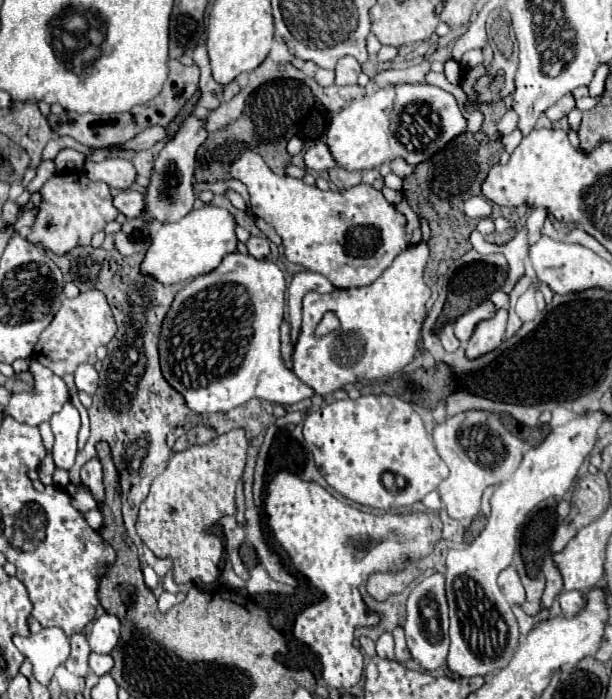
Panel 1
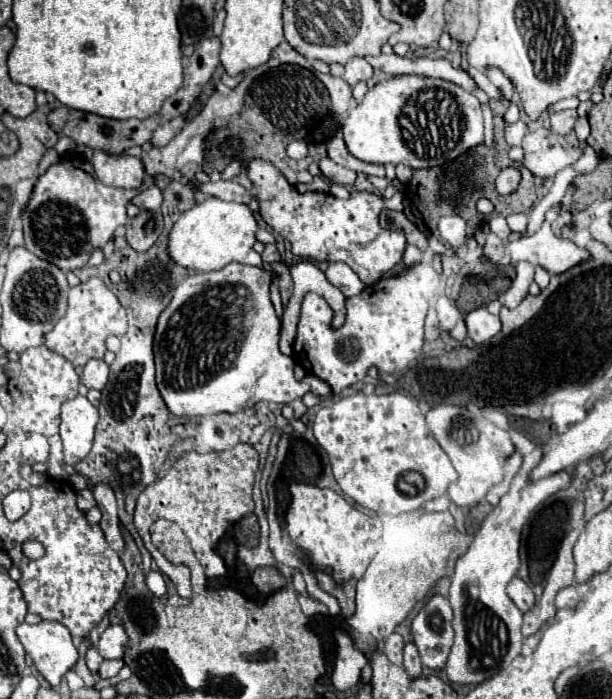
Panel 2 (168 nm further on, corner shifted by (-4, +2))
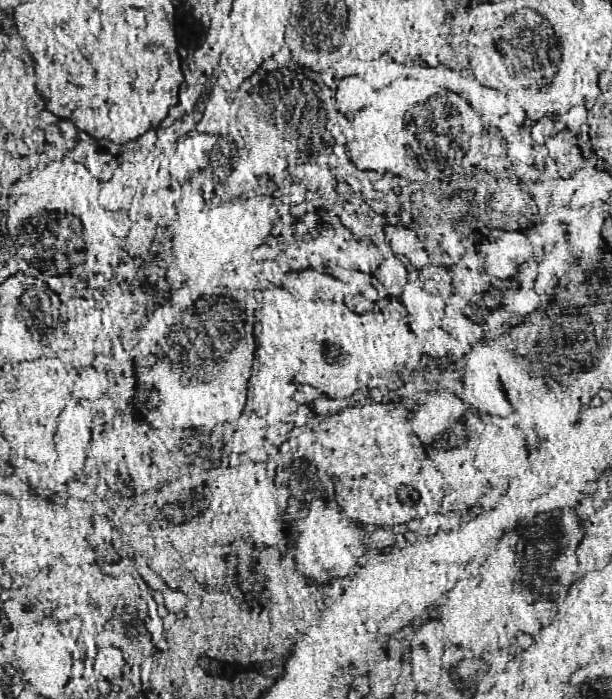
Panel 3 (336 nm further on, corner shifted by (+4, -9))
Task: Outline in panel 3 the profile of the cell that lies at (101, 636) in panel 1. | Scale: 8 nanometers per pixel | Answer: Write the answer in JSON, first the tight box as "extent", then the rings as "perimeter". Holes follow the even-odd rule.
{"extent":[94,646,124,680],"perimeter":[[[106,646],[106,648],[98,650],[96,660],[94,660],[94,670],[104,680],[116,680],[116,678],[120,678],[122,666],[124,666],[124,660],[122,660],[122,652],[118,648]]]}

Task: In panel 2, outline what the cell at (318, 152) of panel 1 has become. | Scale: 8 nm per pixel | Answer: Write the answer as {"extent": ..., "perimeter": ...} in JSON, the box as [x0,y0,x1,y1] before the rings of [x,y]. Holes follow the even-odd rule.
{"extent":[327,131,384,175],"perimeter":[[[340,131],[328,140],[327,154],[328,157],[330,157],[332,161],[336,161],[338,165],[348,167],[348,169],[352,169],[352,171],[362,171],[362,173],[366,173],[366,175],[376,175],[378,171],[380,171],[380,175],[382,175],[382,169],[384,169],[382,165],[370,165],[370,163],[364,163],[364,161],[354,159],[354,157],[348,153],[348,149],[346,149]]]}

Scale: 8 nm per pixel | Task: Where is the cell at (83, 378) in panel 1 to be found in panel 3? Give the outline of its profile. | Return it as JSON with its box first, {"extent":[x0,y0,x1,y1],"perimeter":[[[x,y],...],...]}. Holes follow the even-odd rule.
{"extent":[74,368,108,402],"perimeter":[[[84,368],[78,372],[74,384],[76,398],[86,398],[90,402],[104,400],[106,392],[108,392],[108,378],[104,372],[98,372],[94,368]]]}

